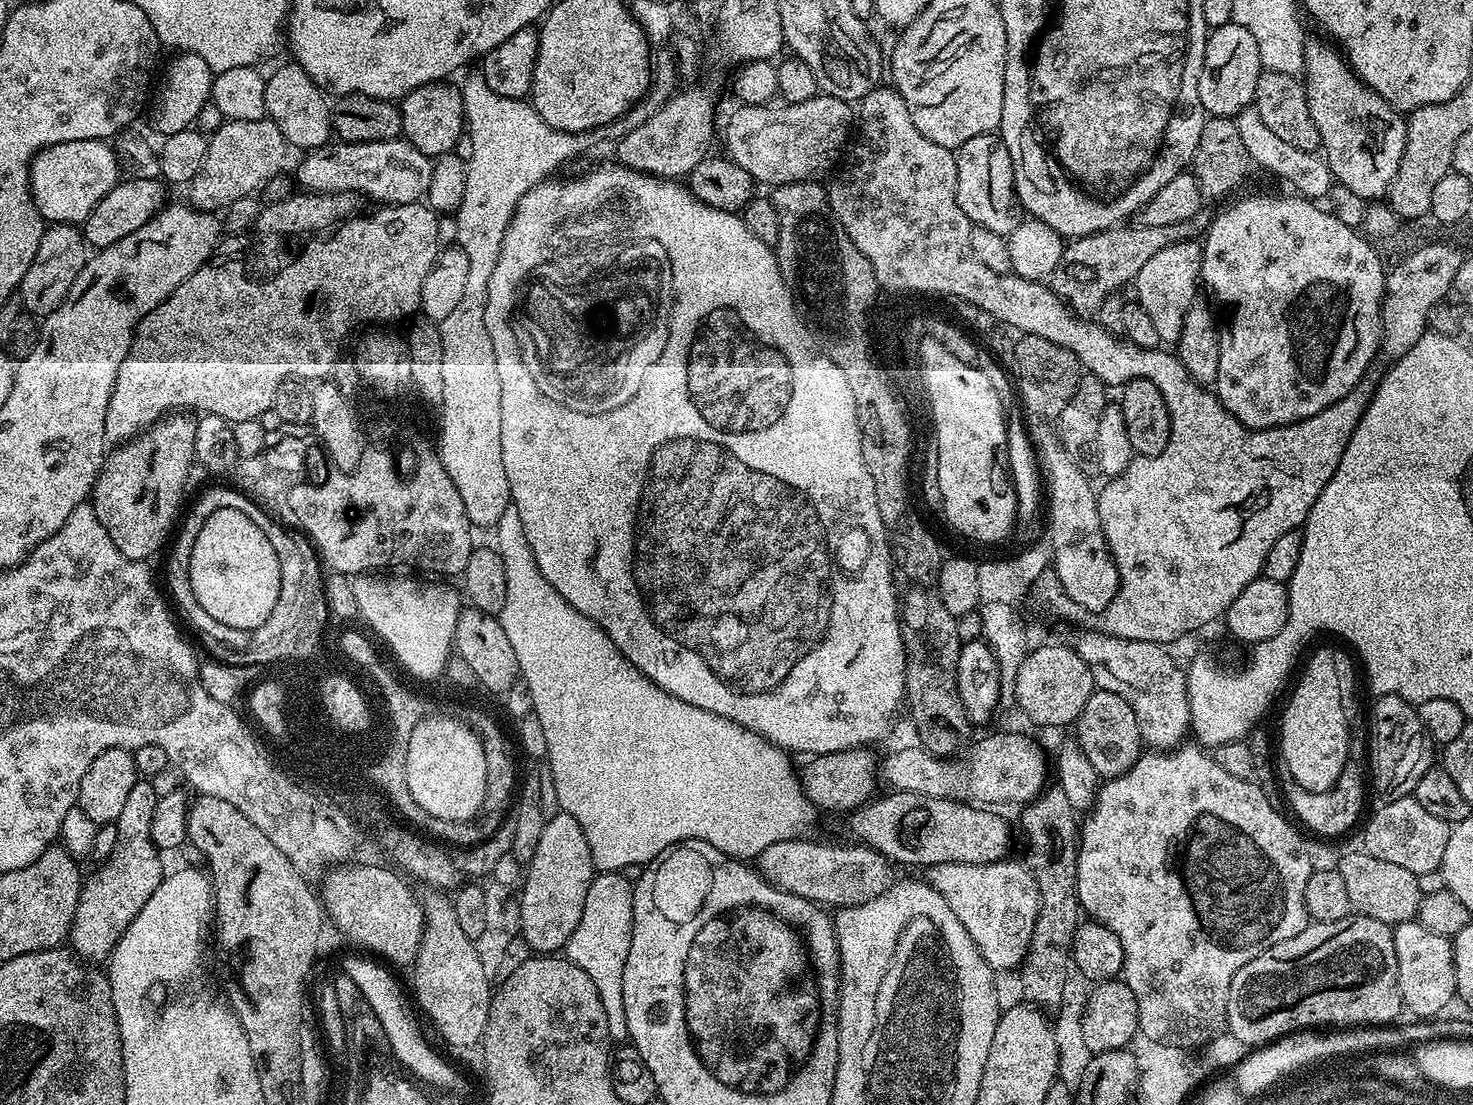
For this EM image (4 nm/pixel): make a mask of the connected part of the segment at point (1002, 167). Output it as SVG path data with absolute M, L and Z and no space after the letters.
M987 132L978 134L978 138L970 138L956 152L958 166L958 206L962 206L962 214L970 218L973 224L986 230L994 230L994 234L1009 236L1019 226L1022 209L1016 198L1016 179L1014 166L1010 158L1010 150L1006 150L999 135Z

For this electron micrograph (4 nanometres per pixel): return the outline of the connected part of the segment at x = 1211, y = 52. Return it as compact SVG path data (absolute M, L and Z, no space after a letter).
M1236 23L1211 29L1206 42L1206 54L1202 58L1202 74L1198 74L1198 98L1202 98L1205 113L1209 117L1226 116L1235 118L1243 108L1255 101L1256 87L1261 71L1258 45L1250 31L1243 29Z

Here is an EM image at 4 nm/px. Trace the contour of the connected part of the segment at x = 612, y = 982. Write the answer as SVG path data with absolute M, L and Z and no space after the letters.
M623 871L593 875L590 890L586 890L586 906L582 906L582 918L578 918L578 926L574 926L574 934L570 934L566 945L567 959L586 970L590 982L594 982L598 998L602 998L602 1010L606 1010L608 1032L616 1042L628 1040L626 1006L622 1002L622 974L630 954L634 926L634 884L624 876L627 875Z

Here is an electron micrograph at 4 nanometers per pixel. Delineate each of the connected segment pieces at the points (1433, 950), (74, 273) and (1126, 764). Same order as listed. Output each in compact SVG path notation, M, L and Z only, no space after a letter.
M1419 919L1407 920L1392 928L1394 954L1398 958L1400 1002L1416 1018L1436 1018L1451 1000L1457 999L1452 940L1428 930Z
M49 223L42 234L38 254L34 262L30 262L30 270L26 270L18 289L25 313L43 318L51 312L56 312L58 306L62 306L66 294L70 294L70 286L74 286L74 278L82 274L89 255L89 245L85 241L83 231L77 225Z
M1093 690L1086 706L1082 706L1082 714L1074 725L1074 739L1079 744L1082 754L1090 758L1090 766L1102 778L1121 776L1142 754L1142 741L1138 730L1138 718L1134 718L1134 710L1126 698L1113 692Z

